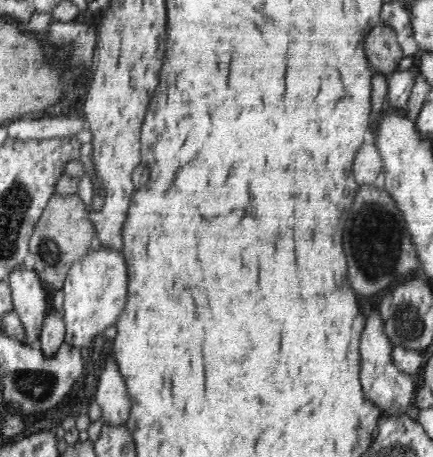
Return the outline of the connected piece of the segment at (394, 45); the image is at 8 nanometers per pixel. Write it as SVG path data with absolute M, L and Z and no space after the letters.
M386 23L374 25L364 41L363 51L365 52L365 57L370 62L373 71L386 76L386 79L397 71L400 60L405 57L405 53L402 52L397 38L395 37L394 30Z

